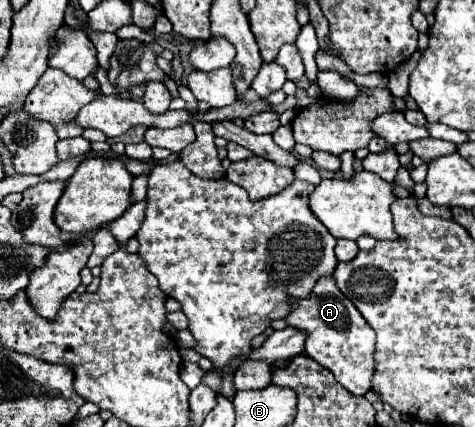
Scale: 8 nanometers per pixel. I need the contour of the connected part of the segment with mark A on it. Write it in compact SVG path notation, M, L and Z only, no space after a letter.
M333 275L319 279L309 297L295 299L289 315L285 315L285 323L293 329L305 331L305 353L329 369L347 391L353 395L365 395L371 389L375 333L355 305L339 291Z

